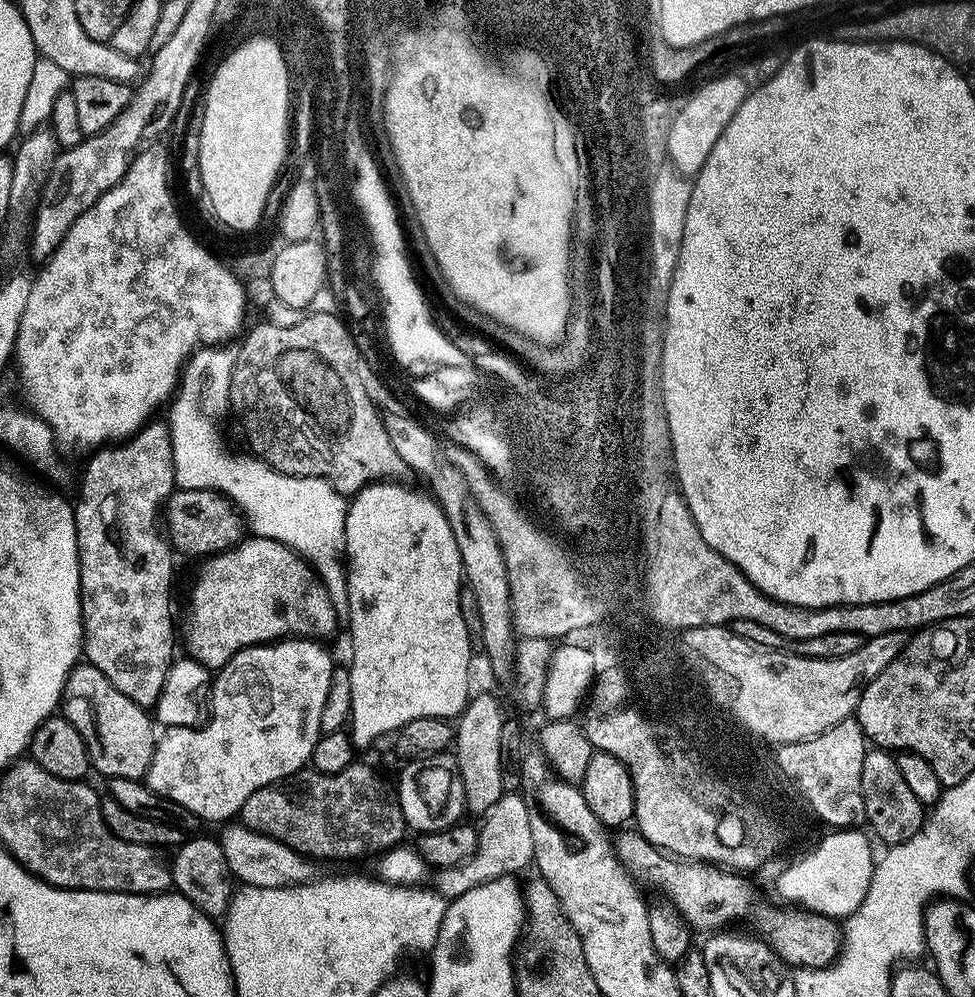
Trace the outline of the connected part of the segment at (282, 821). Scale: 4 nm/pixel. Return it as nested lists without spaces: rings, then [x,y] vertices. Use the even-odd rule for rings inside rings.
[[[354,762],[349,769],[336,775],[325,775],[316,769],[306,768],[286,781],[263,788],[246,802],[242,823],[250,831],[276,839],[313,862],[364,860],[367,856],[376,858],[401,847],[405,843],[404,832],[409,831],[395,789],[391,789],[370,767],[360,762]]]

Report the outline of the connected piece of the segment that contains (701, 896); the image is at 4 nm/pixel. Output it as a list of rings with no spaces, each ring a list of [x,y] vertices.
[[[632,830],[632,832],[628,832],[624,835],[622,835],[619,840],[617,838],[616,840],[616,849],[617,849],[617,855],[620,858],[620,863],[624,865],[624,867],[627,869],[628,873],[634,880],[636,880],[637,883],[640,883],[641,885],[644,884],[653,884],[653,886],[664,892],[667,896],[667,901],[672,904],[673,908],[677,912],[680,913],[681,916],[683,916],[684,920],[686,923],[688,923],[689,926],[691,926],[693,929],[699,930],[699,928],[716,928],[712,930],[720,930],[723,928],[720,928],[723,926],[723,924],[728,924],[731,922],[732,919],[735,918],[735,916],[746,916],[748,915],[753,906],[754,906],[754,888],[753,886],[746,880],[743,875],[736,876],[734,874],[730,874],[728,872],[724,872],[720,870],[718,867],[719,865],[710,863],[710,862],[705,862],[705,861],[682,861],[678,858],[671,858],[669,855],[666,855],[665,853],[660,852],[659,849],[653,847],[651,843],[647,839],[645,839],[644,836],[641,836],[640,833],[637,831]]]

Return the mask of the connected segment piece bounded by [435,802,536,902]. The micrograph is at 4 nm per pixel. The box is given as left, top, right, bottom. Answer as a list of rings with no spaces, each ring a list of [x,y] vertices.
[[[501,802],[494,805],[483,817],[484,828],[479,829],[480,848],[473,860],[468,860],[460,868],[446,868],[439,873],[435,887],[439,895],[451,902],[462,898],[462,894],[470,894],[483,884],[511,877],[512,872],[524,872],[536,862],[534,850],[534,830],[530,830],[530,810],[524,802],[508,804]]]

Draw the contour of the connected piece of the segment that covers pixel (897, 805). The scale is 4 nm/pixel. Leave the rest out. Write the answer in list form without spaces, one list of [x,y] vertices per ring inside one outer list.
[[[887,750],[869,751],[862,766],[862,794],[864,795],[864,815],[866,824],[876,831],[875,839],[881,840],[884,846],[895,846],[910,842],[923,830],[926,823],[926,805],[918,802],[918,794],[906,786],[902,778],[897,759]]]

